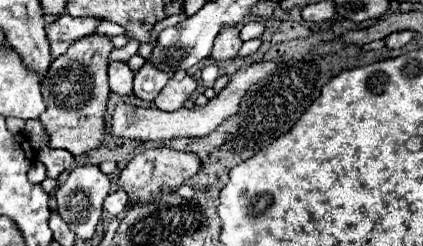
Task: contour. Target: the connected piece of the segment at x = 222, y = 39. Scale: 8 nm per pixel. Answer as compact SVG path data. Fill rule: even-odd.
M238 26L224 28L224 30L218 32L210 56L212 56L216 62L228 60L228 58L234 58L234 56L236 56L236 52L240 50L240 46L242 46L242 40L240 40L240 28L238 28Z

